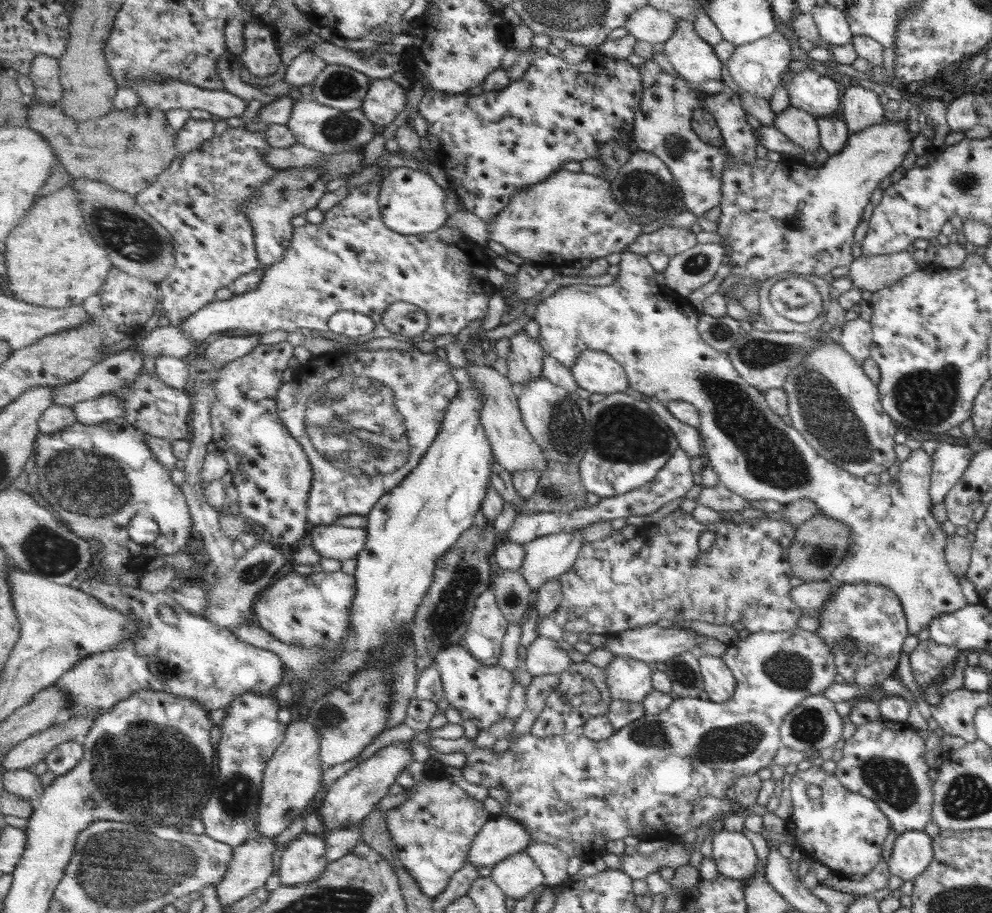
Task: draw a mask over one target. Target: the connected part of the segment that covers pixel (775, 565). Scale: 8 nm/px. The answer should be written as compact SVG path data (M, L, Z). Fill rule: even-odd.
M680 507L678 510L672 512L663 518L658 524L658 530L654 534L654 538L634 538L628 540L622 532L615 531L612 537L606 540L598 540L597 542L587 543L586 547L582 549L582 553L576 562L574 569L564 574L562 578L562 587L564 587L564 601L561 602L559 609L555 612L554 617L556 622L565 630L570 632L587 632L592 636L600 636L602 634L616 634L623 633L625 630L639 629L648 625L656 625L658 620L668 619L675 624L684 622L684 620L702 620L710 624L728 624L733 627L746 627L750 633L759 632L782 632L798 628L797 622L802 615L808 613L801 610L801 608L793 602L792 586L790 579L793 576L792 568L789 564L788 550L792 540L796 536L796 527L792 527L788 521L771 520L767 518L754 518L753 520L745 520L742 524L735 524L733 521L714 522L714 524L706 524L706 526L696 522L693 514L684 512ZM710 531L716 536L716 542L712 544L710 550L702 552L699 549L698 542L700 534Z

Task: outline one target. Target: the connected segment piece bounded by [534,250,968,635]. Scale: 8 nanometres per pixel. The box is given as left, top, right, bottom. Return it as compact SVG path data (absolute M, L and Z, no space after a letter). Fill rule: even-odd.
M626 250L612 285L593 286L580 282L559 288L536 307L534 317L540 324L541 334L538 338L547 354L572 369L588 349L608 352L624 365L633 389L664 402L691 402L700 415L697 429L702 439L704 457L718 475L719 482L748 501L771 500L787 506L801 498L809 498L822 515L846 525L850 530L849 553L835 567L831 574L832 581L844 585L870 582L892 590L903 606L909 635L918 635L938 614L951 613L968 605L959 580L948 569L945 560L944 547L948 535L931 512L931 456L921 448L911 451L901 463L901 479L879 485L869 484L820 456L799 430L786 425L781 416L768 406L764 392L750 386L736 372L727 351L714 350L702 340L693 303L681 298L668 286L650 284L650 276L656 272L647 255Z

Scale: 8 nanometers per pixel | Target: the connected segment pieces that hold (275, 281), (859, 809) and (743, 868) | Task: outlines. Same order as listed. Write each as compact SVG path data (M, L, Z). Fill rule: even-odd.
M364 184L356 187L336 206L325 212L325 220L320 224L307 223L295 229L292 246L287 250L287 256L282 262L273 264L266 270L263 283L256 289L244 294L235 293L231 299L216 300L206 306L206 309L196 312L182 327L191 334L198 344L201 344L216 332L225 330L242 330L260 332L300 331L301 328L319 330L326 338L330 338L344 345L359 342L364 344L373 338L394 337L406 339L403 334L395 334L386 324L384 316L388 308L397 302L411 302L426 310L430 318L430 328L426 334L415 336L413 342L436 340L438 336L446 334L460 334L476 320L484 320L490 312L490 300L499 291L490 280L488 272L494 266L492 259L484 259L485 247L474 242L464 232L452 227L443 226L436 232L423 235L400 234L392 230L383 219L383 207L380 200L381 184ZM342 311L354 311L370 316L376 327L363 339L346 337L330 329L330 320L334 314Z
M817 765L798 769L786 781L793 809L785 824L787 834L794 836L795 844L808 858L822 862L834 874L849 879L853 874L868 874L882 858L882 843L893 830L886 815L870 798L844 788L833 773ZM808 784L818 786L822 796L815 800L808 798Z
M724 830L712 834L712 859L719 874L742 882L755 873L759 860L752 842L742 832Z

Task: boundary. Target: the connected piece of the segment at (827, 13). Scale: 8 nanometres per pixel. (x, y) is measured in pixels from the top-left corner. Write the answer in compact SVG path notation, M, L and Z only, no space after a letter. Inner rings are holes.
M815 5L811 10L811 15L815 20L820 39L833 46L845 46L852 42L853 35L849 22L835 6Z

